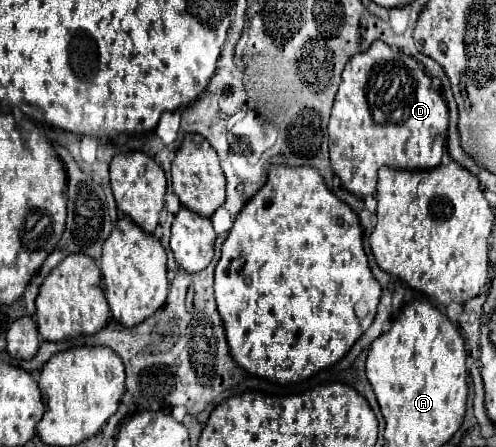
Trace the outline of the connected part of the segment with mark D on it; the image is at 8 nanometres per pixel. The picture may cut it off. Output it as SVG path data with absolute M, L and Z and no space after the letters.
M373 42L373 48L355 54L339 84L335 104L329 120L329 154L331 168L341 178L341 184L355 196L371 196L377 186L377 172L381 166L399 170L429 170L441 164L449 128L449 110L443 96L433 90L431 78L423 72L417 60L393 50L385 42Z

